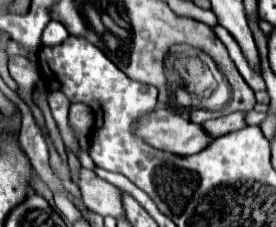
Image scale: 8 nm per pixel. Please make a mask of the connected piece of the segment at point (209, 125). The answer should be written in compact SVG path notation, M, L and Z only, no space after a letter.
M232 112L232 114L220 116L216 120L208 120L202 126L204 126L204 132L206 134L210 134L212 138L218 138L218 136L224 136L228 132L234 132L234 130L244 128L246 122L244 122L244 114L242 112Z

